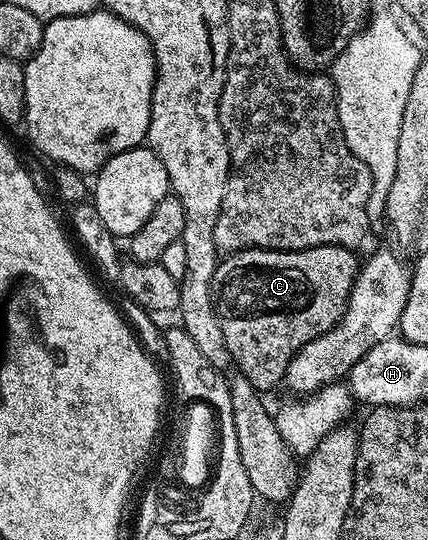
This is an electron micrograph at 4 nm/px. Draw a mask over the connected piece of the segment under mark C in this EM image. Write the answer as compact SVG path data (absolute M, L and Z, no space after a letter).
M321 245L311 249L295 249L293 251L285 249L242 249L239 253L231 253L219 260L212 279L214 310L220 319L220 331L224 331L224 343L230 352L231 362L236 366L236 369L238 365L237 372L246 377L254 389L265 391L265 389L272 388L273 385L281 386L286 376L286 368L290 366L290 360L296 355L296 351L300 351L300 347L304 347L304 343L324 335L338 324L338 320L342 318L346 310L346 304L360 268L360 257L357 257L356 254L354 249L345 249L339 245Z

